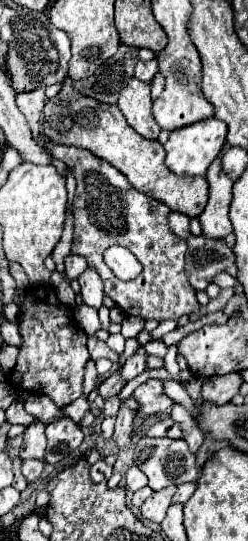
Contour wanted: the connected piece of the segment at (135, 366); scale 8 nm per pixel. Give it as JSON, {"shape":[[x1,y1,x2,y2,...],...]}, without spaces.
{"shape":[[139,348,131,358,127,358,125,366,121,368,121,380,129,382,129,380,133,380,135,376,139,376,141,372,145,372,145,370,147,370,147,366,145,366,145,356,147,356,145,350]]}

